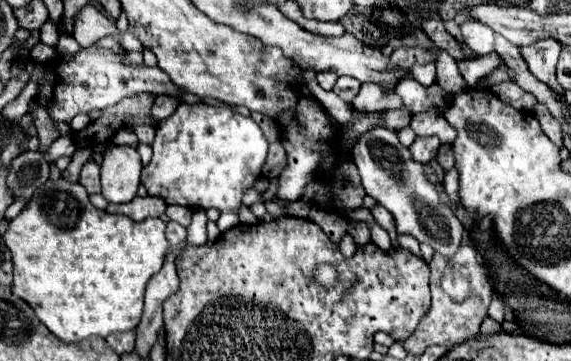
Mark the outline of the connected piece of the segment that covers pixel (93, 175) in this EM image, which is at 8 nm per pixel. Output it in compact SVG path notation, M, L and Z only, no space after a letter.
M87 161L81 169L79 183L87 189L87 193L101 193L99 185L99 165L95 161Z

